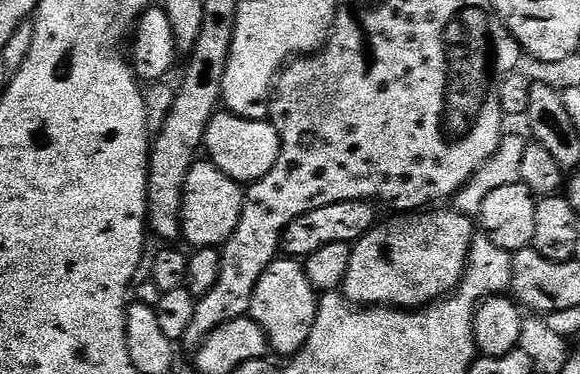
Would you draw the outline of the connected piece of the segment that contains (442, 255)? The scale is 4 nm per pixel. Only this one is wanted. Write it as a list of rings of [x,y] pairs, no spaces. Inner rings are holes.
[[[429,208],[424,212],[401,212],[396,216],[397,218],[389,218],[378,221],[377,225],[372,230],[360,238],[358,242],[352,243],[353,251],[351,252],[351,264],[347,264],[347,276],[345,277],[345,284],[343,293],[346,300],[358,308],[376,308],[378,306],[388,306],[390,308],[424,308],[433,305],[434,302],[450,295],[457,289],[457,285],[461,283],[461,278],[465,274],[465,265],[469,262],[469,249],[473,246],[475,237],[474,221],[466,214],[460,214],[456,208],[449,208],[449,210],[441,210],[445,208]]]

